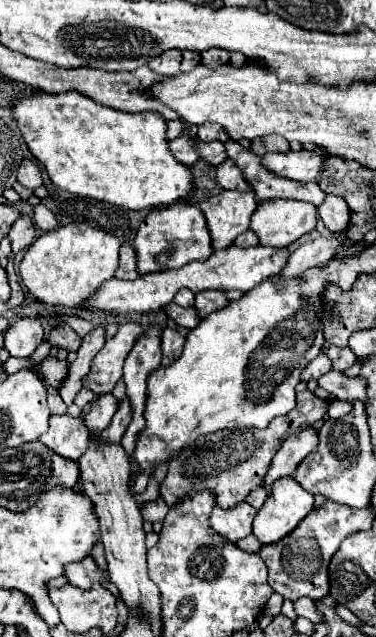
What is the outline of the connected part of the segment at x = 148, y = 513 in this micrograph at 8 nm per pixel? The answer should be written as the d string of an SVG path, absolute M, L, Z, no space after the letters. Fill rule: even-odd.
M161 497L156 499L156 501L145 503L144 505L138 504L138 507L144 521L152 523L162 521L169 511L168 506Z

